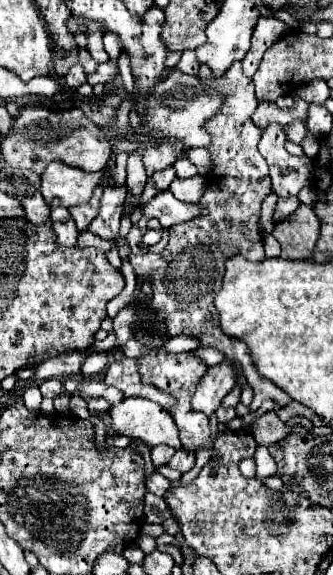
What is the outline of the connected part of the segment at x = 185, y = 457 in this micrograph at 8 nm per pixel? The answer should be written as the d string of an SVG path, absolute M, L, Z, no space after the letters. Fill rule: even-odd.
M177 450L175 456L173 456L171 462L169 462L169 466L175 468L175 470L179 470L179 472L191 470L193 464L195 464L195 456L193 456L193 454L187 454L187 450Z

